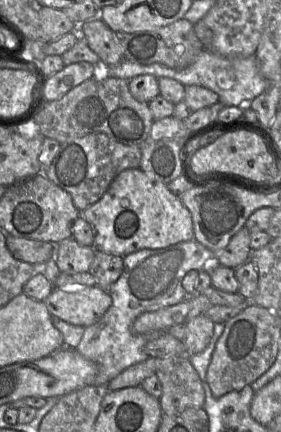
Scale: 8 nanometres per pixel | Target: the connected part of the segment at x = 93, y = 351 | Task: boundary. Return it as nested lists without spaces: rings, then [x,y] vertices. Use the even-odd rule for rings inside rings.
[[[192,239],[192,240],[186,241],[186,242],[180,242],[180,243],[177,243],[177,244],[174,244],[174,245],[171,245],[171,246],[168,246],[168,247],[162,248],[162,249],[142,249],[142,250],[130,253],[130,254],[123,257],[123,271],[122,271],[120,277],[108,289],[108,293],[109,293],[111,300],[112,300],[111,306],[96,323],[84,328],[84,333],[82,335],[82,338],[81,338],[78,346],[76,347],[76,350],[82,356],[84,356],[86,359],[92,361],[96,365],[97,375],[95,378],[95,385],[107,385],[109,383],[109,381],[111,381],[113,378],[115,378],[117,375],[119,375],[126,368],[128,368],[132,365],[138,364],[138,363],[149,358],[149,356],[145,352],[145,345],[146,345],[146,342],[150,338],[152,338],[152,336],[139,336],[139,335],[133,334],[132,324],[133,324],[134,320],[142,313],[157,311],[157,310],[160,310],[165,307],[176,305],[176,304],[184,301],[188,296],[191,296],[191,295],[187,294],[185,292],[184,288],[182,287],[183,277],[185,276],[185,274],[187,272],[189,272],[191,270],[200,271],[203,269],[205,272],[209,273],[206,270],[206,268],[214,266],[214,259],[215,258],[216,258],[216,254],[213,251],[211,251],[210,249],[208,249],[207,247],[205,247],[204,245],[202,245],[201,243],[199,243],[195,239]]]

